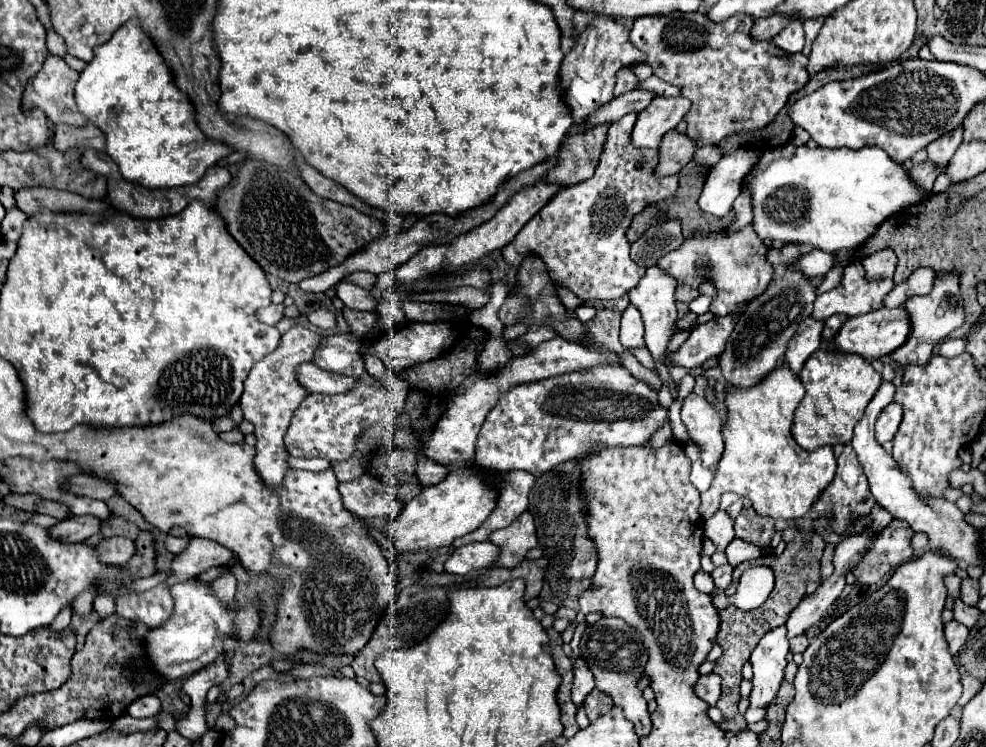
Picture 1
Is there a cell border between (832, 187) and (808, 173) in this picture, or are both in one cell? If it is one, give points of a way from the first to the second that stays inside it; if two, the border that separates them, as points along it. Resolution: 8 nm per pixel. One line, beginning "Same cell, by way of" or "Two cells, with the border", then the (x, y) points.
Same cell, by way of (821, 178)

